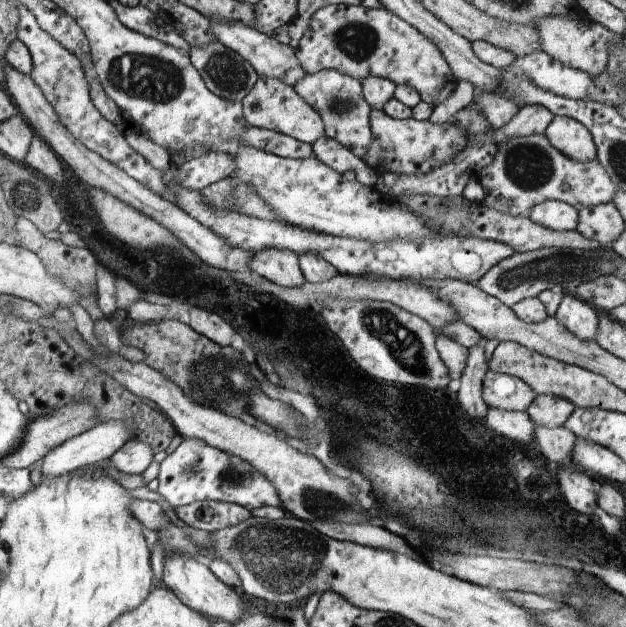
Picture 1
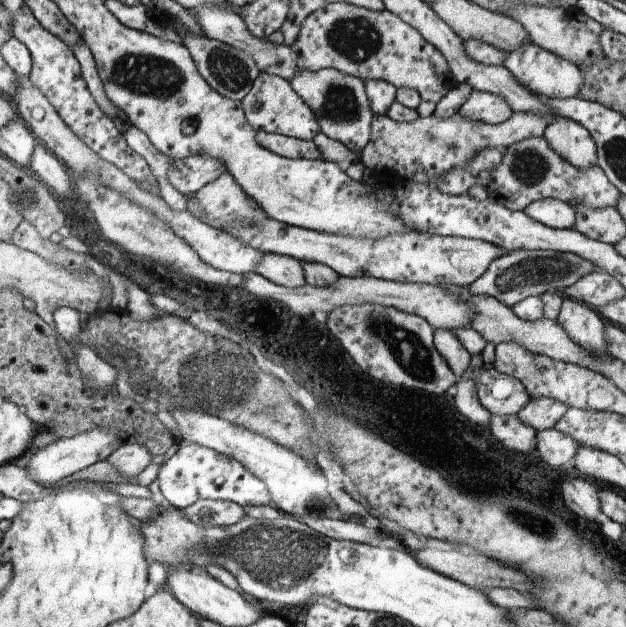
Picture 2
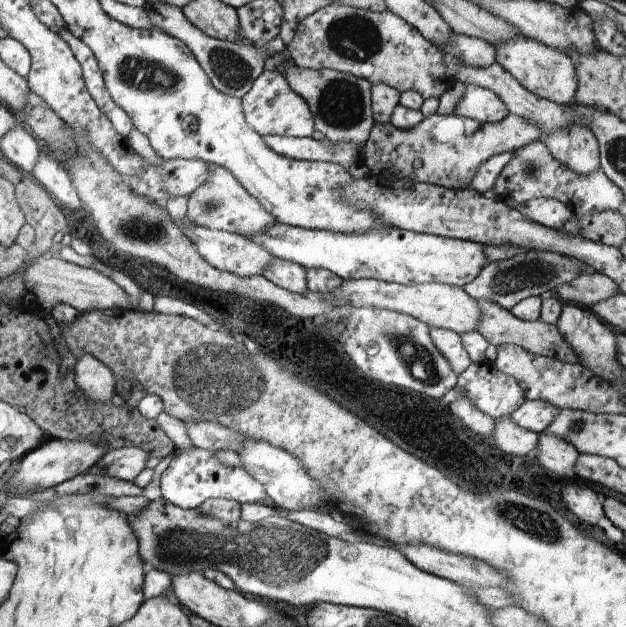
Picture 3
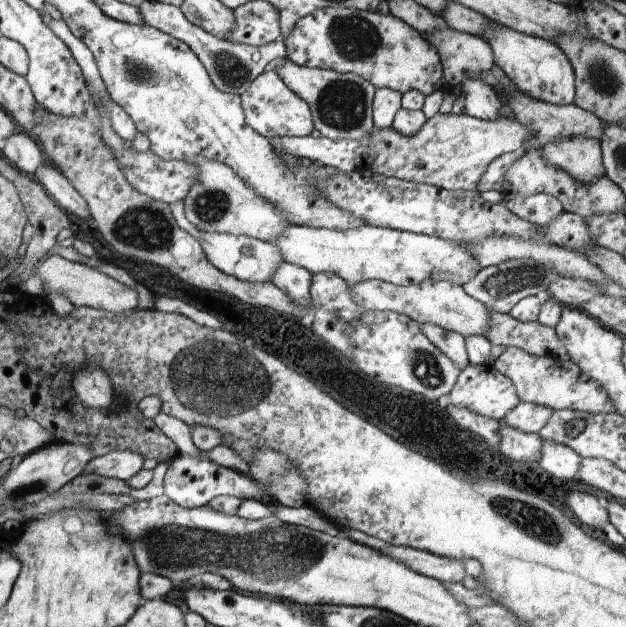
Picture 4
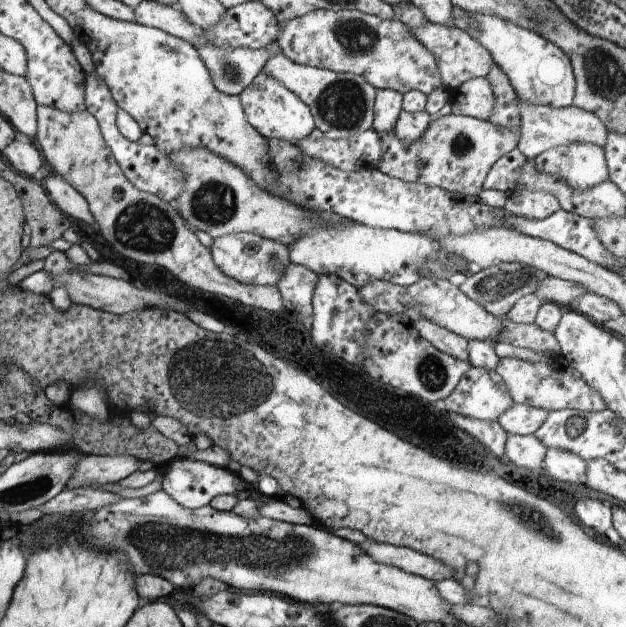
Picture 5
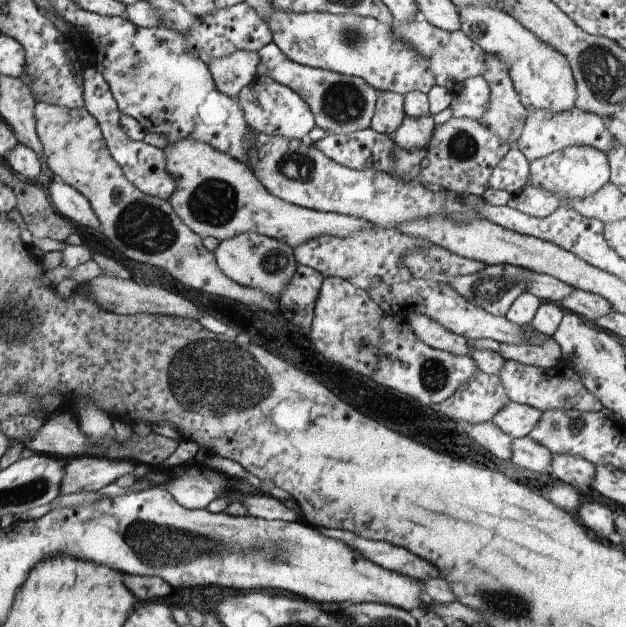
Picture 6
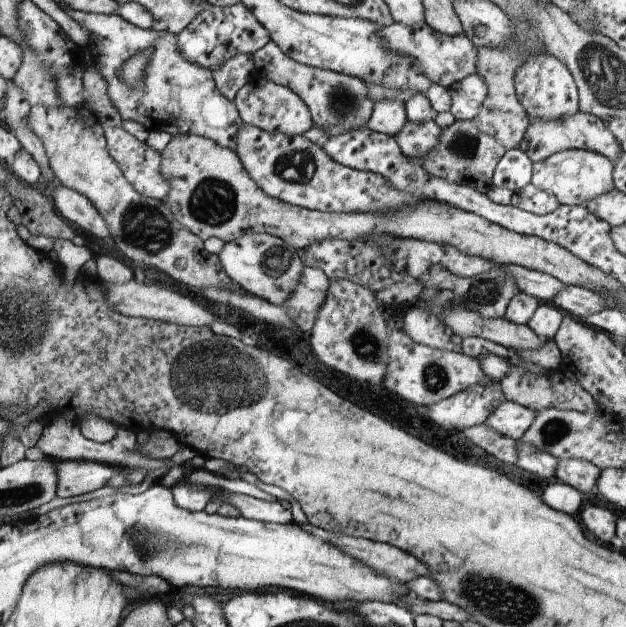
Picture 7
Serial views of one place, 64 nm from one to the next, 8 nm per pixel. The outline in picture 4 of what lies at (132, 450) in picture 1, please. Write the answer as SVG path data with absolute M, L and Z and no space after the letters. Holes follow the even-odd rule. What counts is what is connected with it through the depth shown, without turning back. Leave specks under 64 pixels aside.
M132 450L110 451L100 457L92 458L86 464L84 474L92 474L104 478L116 478L124 481L130 480L143 466L144 458Z

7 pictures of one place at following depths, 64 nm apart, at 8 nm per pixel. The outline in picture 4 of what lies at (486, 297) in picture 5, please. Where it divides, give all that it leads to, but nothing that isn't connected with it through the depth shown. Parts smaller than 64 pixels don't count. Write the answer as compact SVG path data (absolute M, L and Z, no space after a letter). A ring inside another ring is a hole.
M508 260L482 268L470 282L461 287L469 296L485 305L489 312L510 313L523 299L531 295L545 296L548 286L560 280L560 274L537 265L534 260Z

